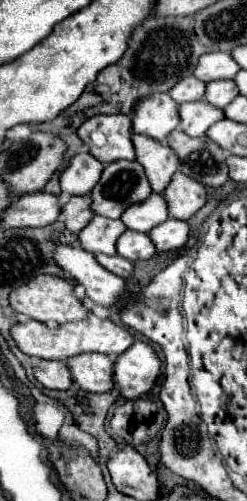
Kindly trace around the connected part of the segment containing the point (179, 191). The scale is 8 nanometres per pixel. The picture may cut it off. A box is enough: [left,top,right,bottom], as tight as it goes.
[164,172,206,220]

